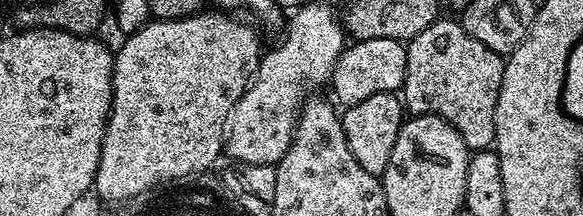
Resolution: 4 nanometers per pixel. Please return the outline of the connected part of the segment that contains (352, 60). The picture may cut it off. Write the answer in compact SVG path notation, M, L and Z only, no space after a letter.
M359 39L350 42L333 66L332 98L342 108L347 108L359 105L359 101L367 101L367 97L375 97L375 93L400 92L405 85L407 69L405 49L406 44L396 39Z

